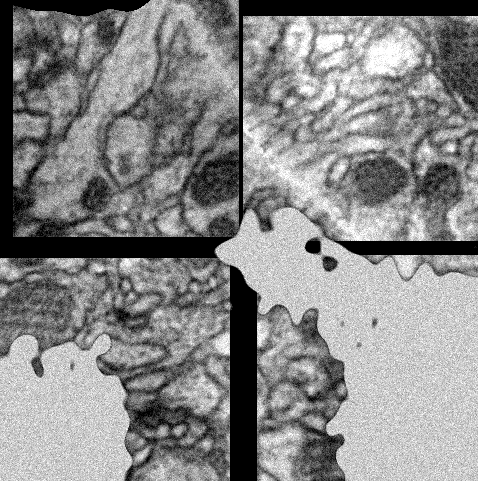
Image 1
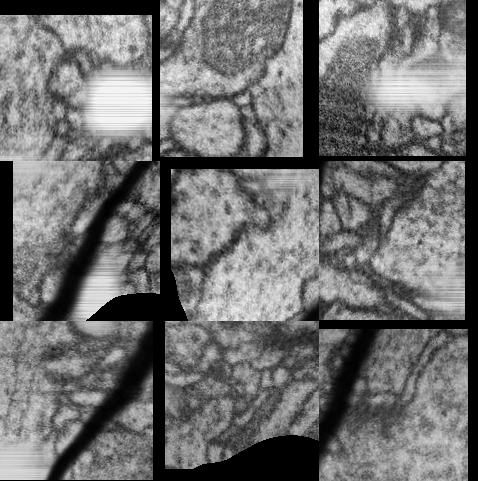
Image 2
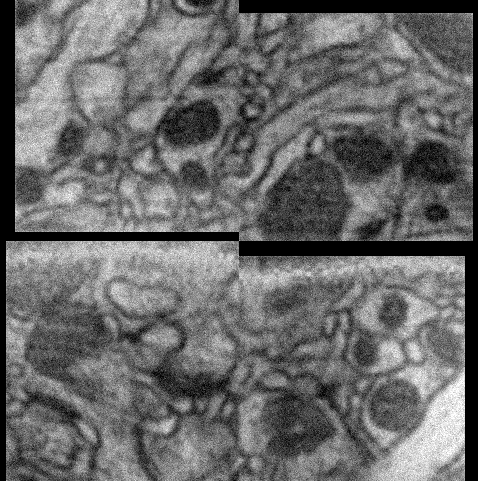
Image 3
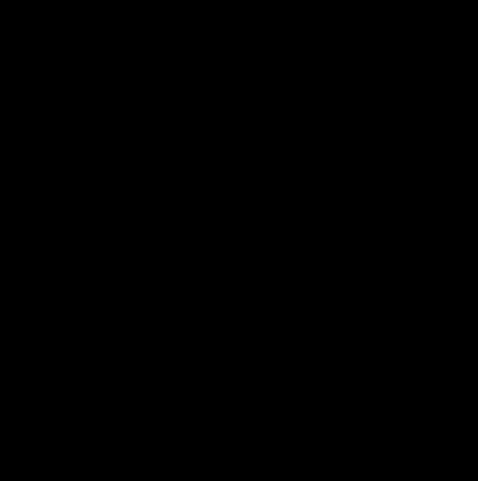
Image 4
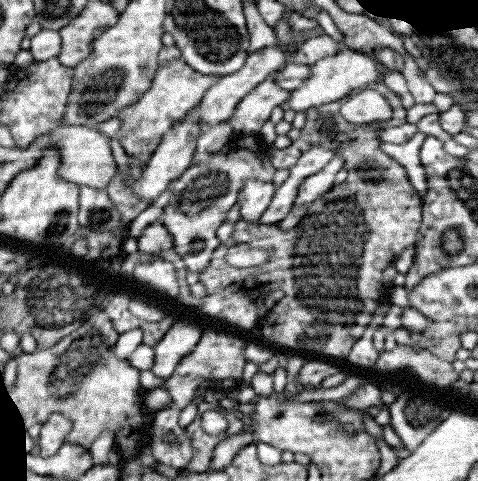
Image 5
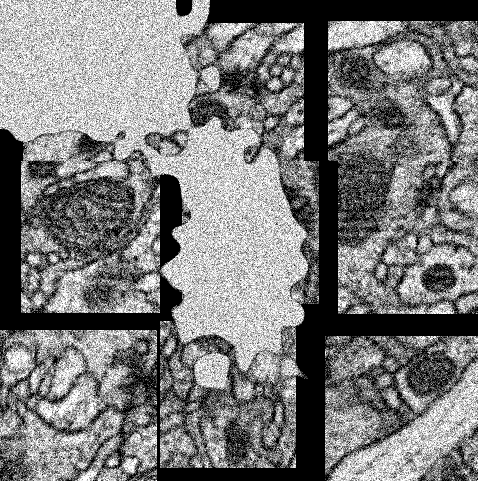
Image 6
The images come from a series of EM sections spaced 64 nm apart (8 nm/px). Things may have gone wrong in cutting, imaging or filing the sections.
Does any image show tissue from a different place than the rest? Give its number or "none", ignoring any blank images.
2

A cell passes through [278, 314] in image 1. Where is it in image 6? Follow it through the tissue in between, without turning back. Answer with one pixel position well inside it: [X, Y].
[358, 188]

